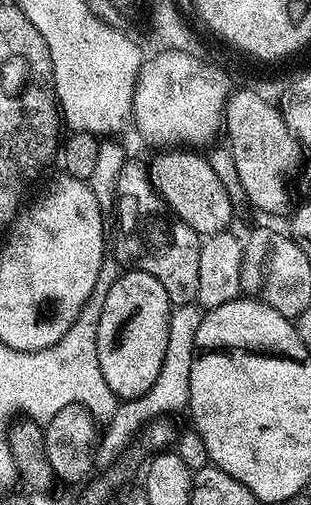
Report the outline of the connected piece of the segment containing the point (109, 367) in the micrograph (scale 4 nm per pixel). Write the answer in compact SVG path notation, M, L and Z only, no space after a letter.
M130 269L116 274L101 309L101 321L97 325L97 361L101 365L105 385L113 389L116 400L130 401L141 397L157 381L157 373L161 373L161 361L165 361L165 345L169 345L172 306L157 277L149 277L149 273Z

